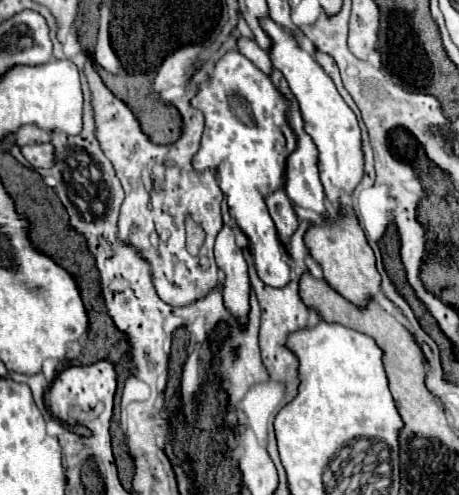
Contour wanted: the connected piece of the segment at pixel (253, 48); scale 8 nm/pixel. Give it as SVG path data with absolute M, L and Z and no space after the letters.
M242 38L242 40L238 42L238 46L240 46L240 52L242 52L252 64L256 64L262 72L266 72L266 76L270 76L270 68L272 68L270 56L268 56L254 40Z

